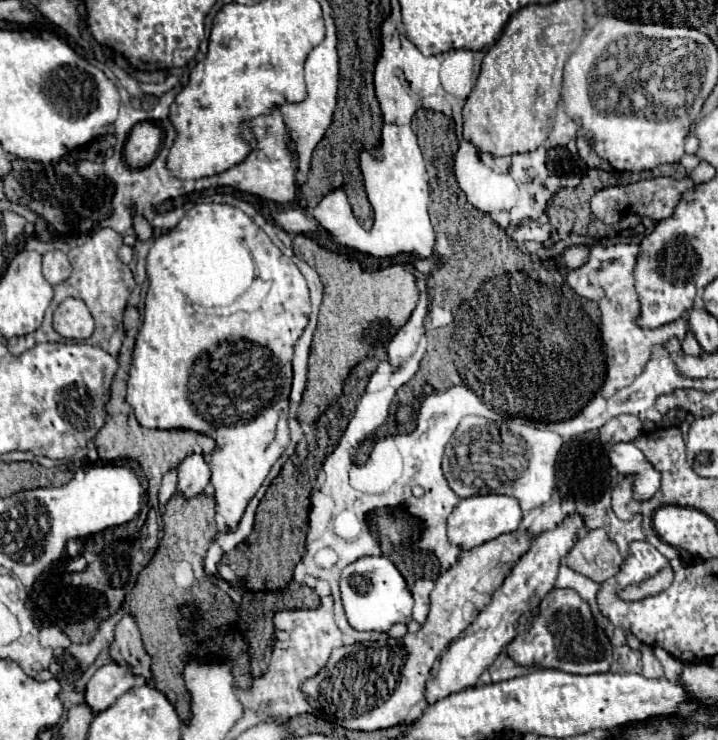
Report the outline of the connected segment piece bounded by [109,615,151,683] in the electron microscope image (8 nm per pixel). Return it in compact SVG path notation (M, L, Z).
M131 615L123 617L115 627L115 641L109 645L109 659L113 663L129 665L133 667L133 675L145 677L145 681L151 681L151 657L143 649L139 627L135 625L135 619Z

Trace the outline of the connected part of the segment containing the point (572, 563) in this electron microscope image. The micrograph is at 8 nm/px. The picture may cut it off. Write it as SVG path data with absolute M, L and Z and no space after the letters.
M603 529L587 531L567 553L567 565L575 573L581 573L595 583L603 583L613 577L623 561L625 559L621 557L617 545L607 537Z

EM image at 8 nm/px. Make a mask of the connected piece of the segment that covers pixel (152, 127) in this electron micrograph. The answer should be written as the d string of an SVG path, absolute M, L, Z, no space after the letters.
M143 121L143 123L135 125L127 137L125 161L133 169L145 167L155 159L159 145L161 145L161 129L155 123Z

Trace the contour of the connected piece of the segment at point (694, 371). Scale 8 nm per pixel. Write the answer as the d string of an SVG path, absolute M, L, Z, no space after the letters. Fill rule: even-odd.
M683 351L681 353L671 353L671 355L673 355L681 375L691 377L691 379L701 379L701 357L683 355Z

